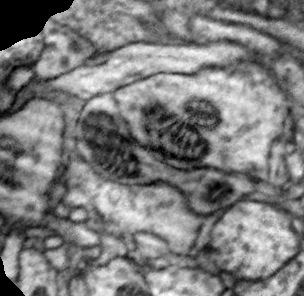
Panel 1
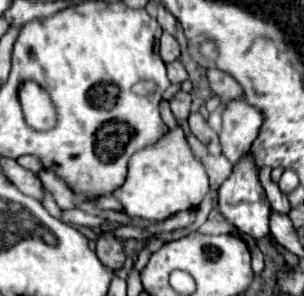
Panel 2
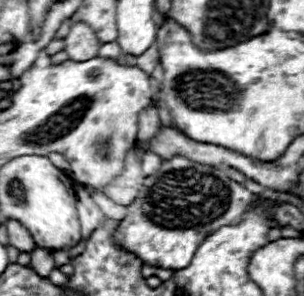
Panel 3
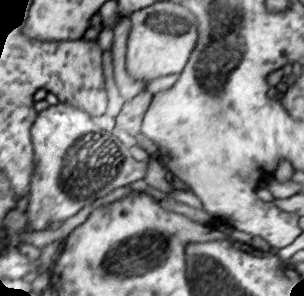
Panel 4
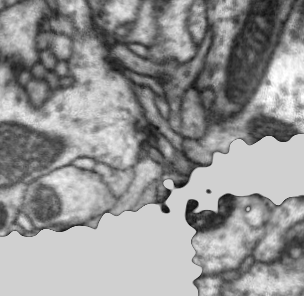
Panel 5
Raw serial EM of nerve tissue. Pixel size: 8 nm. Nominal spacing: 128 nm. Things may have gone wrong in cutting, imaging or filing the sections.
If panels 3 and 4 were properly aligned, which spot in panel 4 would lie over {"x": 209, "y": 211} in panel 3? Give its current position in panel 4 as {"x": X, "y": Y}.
{"x": 69, "y": 174}

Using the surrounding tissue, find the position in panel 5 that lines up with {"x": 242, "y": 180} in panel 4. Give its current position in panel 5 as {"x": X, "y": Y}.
{"x": 134, "y": 71}

